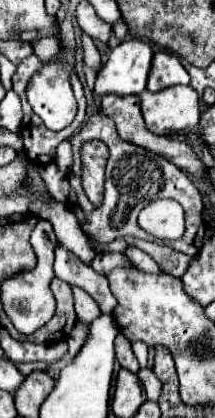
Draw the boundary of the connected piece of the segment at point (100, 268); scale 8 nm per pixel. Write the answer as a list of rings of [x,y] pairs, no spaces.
[[[117,252],[97,254],[91,262],[91,268],[95,268],[99,274],[107,274],[107,270],[111,270],[115,266],[131,266],[133,268],[133,262]]]

